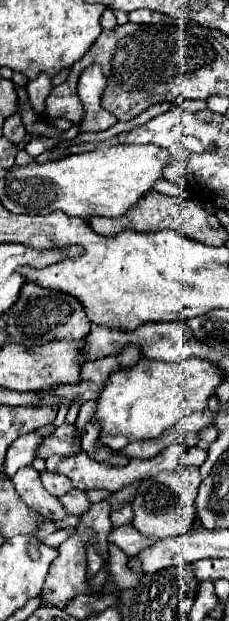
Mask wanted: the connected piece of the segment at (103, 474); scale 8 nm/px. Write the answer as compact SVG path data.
M171 445L167 449L163 449L159 455L147 459L147 461L141 461L141 459L131 459L127 465L123 467L109 467L107 463L99 463L95 459L91 459L87 453L77 453L77 455L69 455L61 461L57 473L63 473L67 475L71 481L73 481L73 487L75 489L83 489L83 491L89 491L89 489L107 489L111 493L117 493L121 491L123 487L135 483L135 481L141 481L141 479L151 479L155 477L157 473L161 471L177 471L181 467L181 457L185 453L185 445Z

